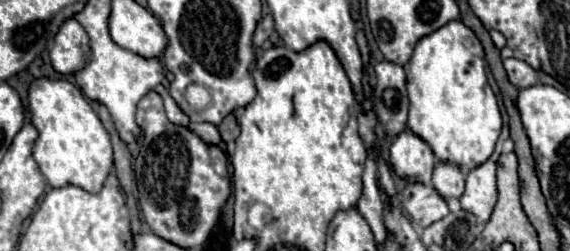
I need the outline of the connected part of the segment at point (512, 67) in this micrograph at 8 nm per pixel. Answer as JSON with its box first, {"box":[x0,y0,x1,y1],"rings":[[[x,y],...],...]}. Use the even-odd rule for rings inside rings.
{"box":[503,59,537,89],"rings":[[[503,59],[503,65],[505,65],[505,71],[507,71],[507,77],[509,81],[517,87],[517,89],[525,89],[525,87],[531,87],[537,81],[537,71],[533,67],[529,67],[525,61],[519,61],[519,59]]]}

